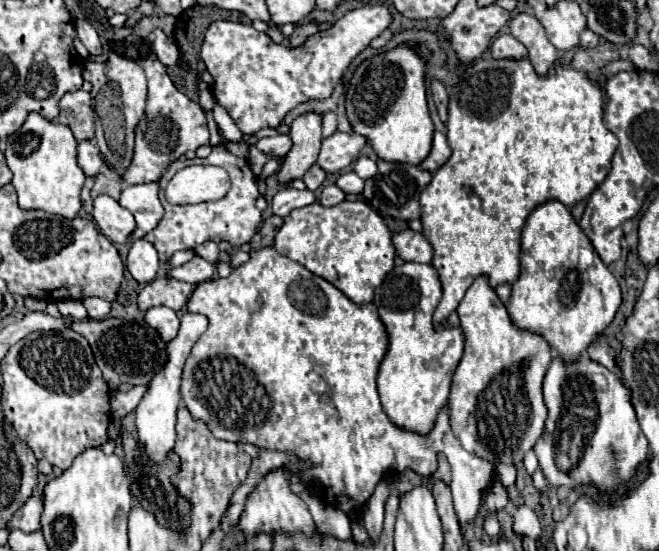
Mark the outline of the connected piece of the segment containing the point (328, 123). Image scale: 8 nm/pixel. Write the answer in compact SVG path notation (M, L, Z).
M326 112L322 121L322 136L328 138L337 131L337 116L334 116L334 112Z

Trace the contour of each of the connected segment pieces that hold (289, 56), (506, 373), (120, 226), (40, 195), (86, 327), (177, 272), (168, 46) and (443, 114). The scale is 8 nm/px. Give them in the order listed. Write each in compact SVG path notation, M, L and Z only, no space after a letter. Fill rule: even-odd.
M368 4L346 12L328 30L316 32L300 48L274 44L264 32L238 22L214 22L202 44L202 60L214 78L218 104L238 124L242 134L252 136L262 128L276 128L286 112L308 100L324 100L340 82L348 64L392 22L384 4Z
M478 276L472 282L456 312L460 316L460 326L464 330L466 348L454 372L452 390L448 396L452 432L460 440L464 450L482 456L492 464L504 462L518 466L524 454L532 450L532 446L544 432L546 406L542 402L542 382L552 362L552 348L546 342L546 338L542 338L540 334L514 326L514 322L506 312L506 306L498 298L496 290L488 284L486 276Z
M96 196L94 198L92 218L94 218L98 230L108 240L118 242L118 244L128 242L128 236L134 230L134 216L110 196Z
M30 112L18 132L8 136L6 146L8 168L14 178L12 184L18 192L18 204L24 210L46 210L64 218L76 218L80 204L80 190L84 186L84 172L78 166L78 142L68 126L58 120L46 120L38 112Z
M136 318L82 320L82 322L74 322L74 330L88 340L96 364L102 370L102 376L108 382L110 390L116 390L120 384L148 386L152 376L160 372L168 362L166 342L144 320L136 320Z
M194 256L190 262L178 266L178 268L170 268L166 272L168 278L174 278L174 280L180 280L180 282L188 282L192 286L198 286L206 280L210 280L214 274L214 264L206 262L204 258L200 256Z
M154 30L152 32L152 48L158 56L158 60L164 64L164 66L174 66L176 60L178 60L178 46L172 38L168 38L162 30Z
M436 80L432 82L430 90L432 90L434 104L436 104L436 108L438 108L440 120L446 122L446 120L448 120L448 92L446 92L446 88L444 88L440 82L436 82Z

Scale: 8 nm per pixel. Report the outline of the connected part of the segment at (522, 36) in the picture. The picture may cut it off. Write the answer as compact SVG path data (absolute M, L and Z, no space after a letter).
M526 12L514 16L510 20L510 32L514 38L518 38L526 46L528 58L530 58L534 70L538 74L546 74L550 70L550 66L556 62L558 52L546 38L544 26L536 20L536 16L526 14Z

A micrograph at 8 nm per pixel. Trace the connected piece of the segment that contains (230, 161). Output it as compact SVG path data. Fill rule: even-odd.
M214 146L210 156L200 160L200 158L194 158L194 160L176 160L174 164L170 164L170 168L162 174L162 180L158 182L160 184L160 200L164 204L164 218L162 222L152 230L148 232L144 238L148 242L152 242L158 250L158 256L162 262L168 262L172 258L174 252L178 250L188 250L188 248L196 248L208 240L212 242L230 242L232 246L240 246L240 244L246 244L250 242L250 238L256 234L256 228L262 220L262 214L260 210L256 208L256 198L258 198L258 184L256 184L256 176L248 164L248 160L244 158L238 158L234 154L230 154L224 146ZM190 164L214 164L214 166L222 166L228 174L230 174L230 180L232 180L232 190L218 202L200 202L200 204L184 204L184 206L174 206L166 200L164 196L164 188L166 184L170 182L170 178L182 170L184 166L190 166Z

